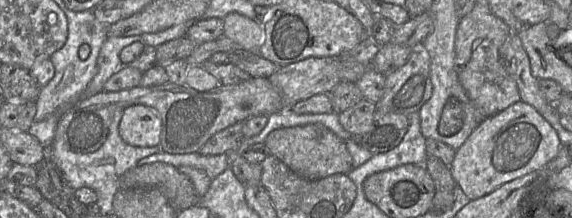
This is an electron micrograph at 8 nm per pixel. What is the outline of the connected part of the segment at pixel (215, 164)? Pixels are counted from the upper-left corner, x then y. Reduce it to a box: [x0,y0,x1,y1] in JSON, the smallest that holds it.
[140,151,230,179]

